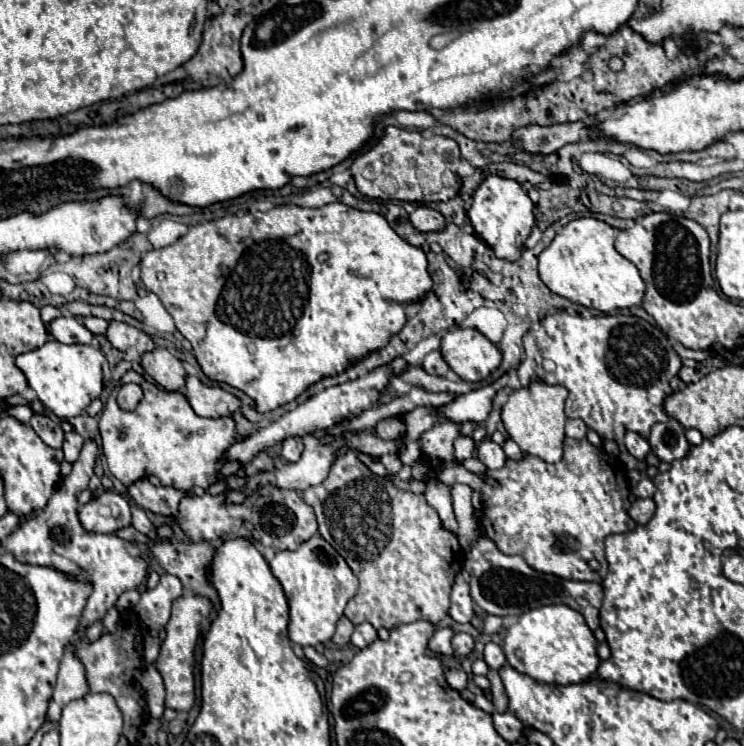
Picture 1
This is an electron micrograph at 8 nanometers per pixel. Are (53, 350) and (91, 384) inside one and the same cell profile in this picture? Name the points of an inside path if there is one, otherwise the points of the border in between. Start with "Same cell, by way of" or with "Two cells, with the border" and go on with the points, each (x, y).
Same cell, by way of (61, 358)

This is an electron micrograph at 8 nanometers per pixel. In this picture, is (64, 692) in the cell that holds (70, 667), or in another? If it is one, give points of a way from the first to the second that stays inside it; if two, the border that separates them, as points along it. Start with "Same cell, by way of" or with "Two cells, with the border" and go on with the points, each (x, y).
Same cell, by way of (75, 684)

